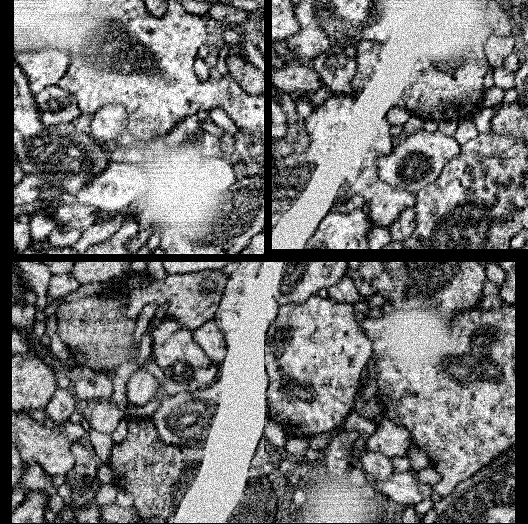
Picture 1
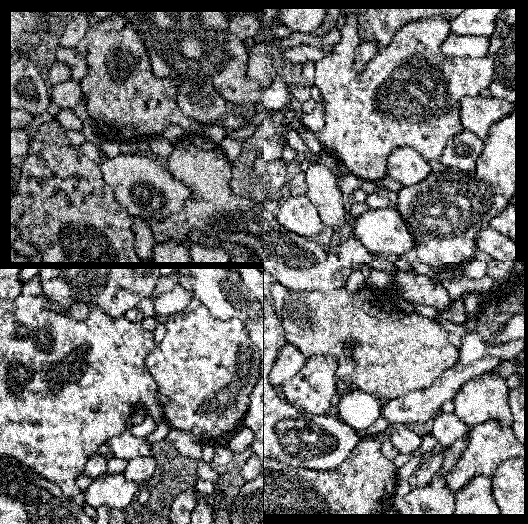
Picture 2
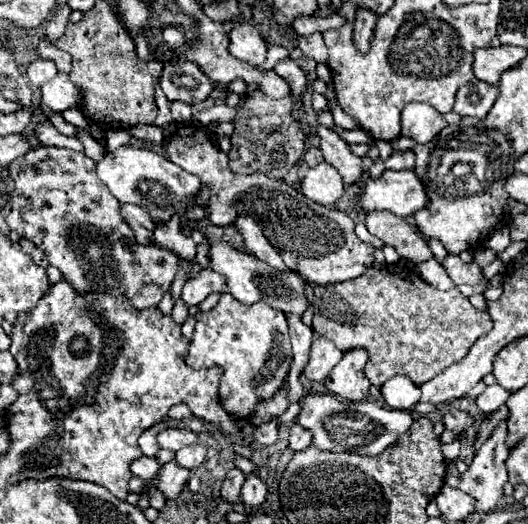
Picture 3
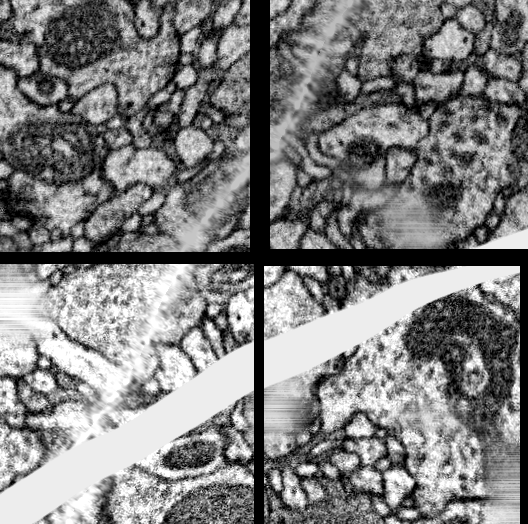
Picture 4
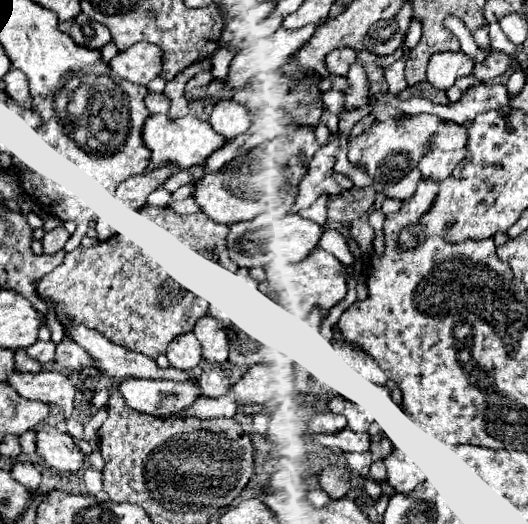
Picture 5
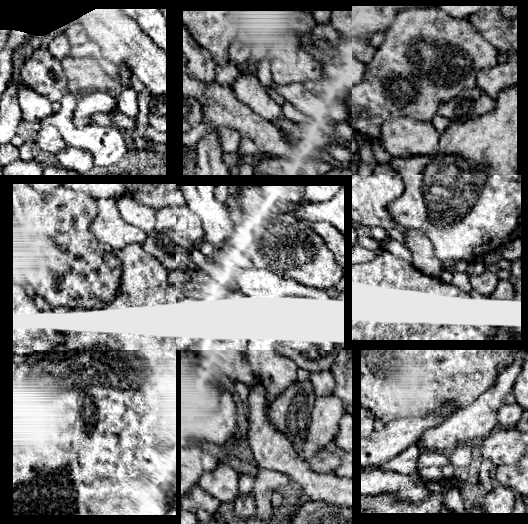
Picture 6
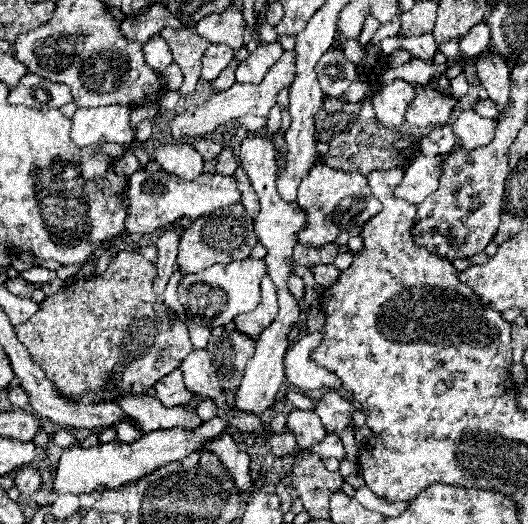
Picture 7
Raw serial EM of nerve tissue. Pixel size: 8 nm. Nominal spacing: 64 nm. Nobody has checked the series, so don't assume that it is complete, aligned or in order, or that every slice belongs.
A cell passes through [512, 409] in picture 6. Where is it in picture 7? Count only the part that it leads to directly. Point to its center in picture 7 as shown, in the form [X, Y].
[19, 399]

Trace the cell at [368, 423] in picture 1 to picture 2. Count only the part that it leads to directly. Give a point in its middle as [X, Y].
[163, 429]

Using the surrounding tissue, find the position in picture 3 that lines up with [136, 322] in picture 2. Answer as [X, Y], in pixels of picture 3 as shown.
[163, 316]

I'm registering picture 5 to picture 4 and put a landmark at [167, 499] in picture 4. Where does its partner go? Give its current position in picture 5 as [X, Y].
[150, 436]

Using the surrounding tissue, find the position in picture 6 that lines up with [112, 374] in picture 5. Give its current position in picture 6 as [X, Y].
[431, 438]

